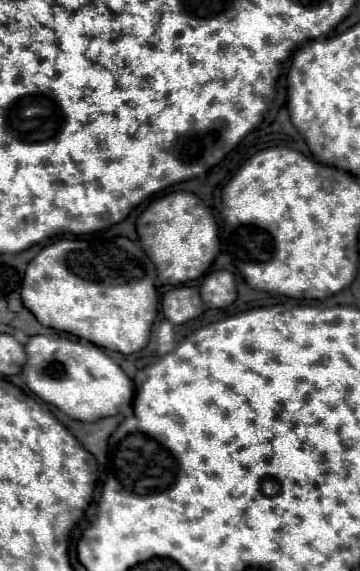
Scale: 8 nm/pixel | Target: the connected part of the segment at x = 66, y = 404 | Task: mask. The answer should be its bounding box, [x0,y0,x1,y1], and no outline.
[22,335,134,421]

